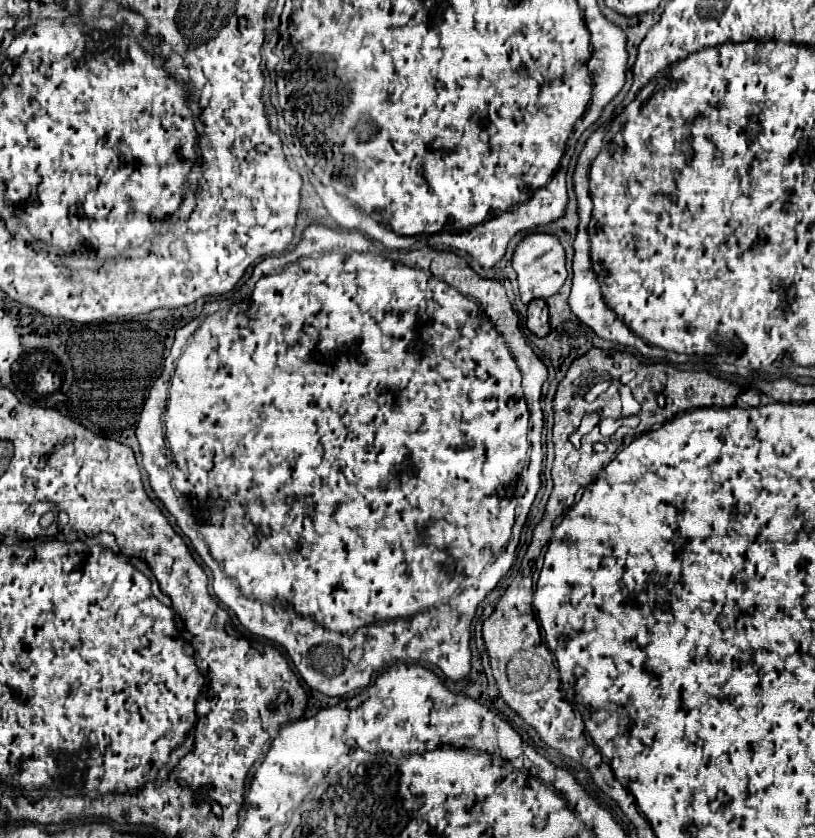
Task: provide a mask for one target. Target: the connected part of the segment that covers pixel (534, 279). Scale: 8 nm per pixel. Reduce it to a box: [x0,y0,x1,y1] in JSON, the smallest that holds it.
[513,232,567,304]

